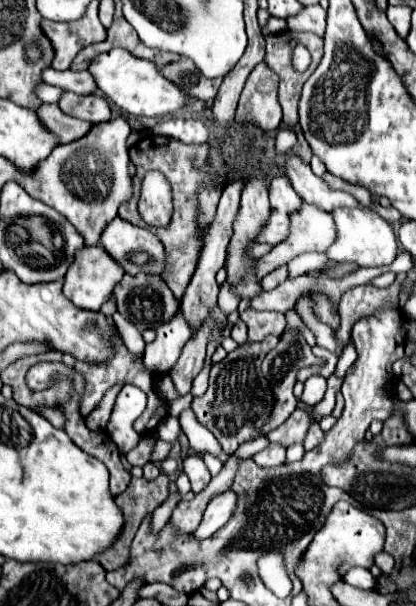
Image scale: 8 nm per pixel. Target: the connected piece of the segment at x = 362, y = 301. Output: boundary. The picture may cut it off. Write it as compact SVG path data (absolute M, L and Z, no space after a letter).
M395 281L391 287L379 289L371 283L359 285L349 289L339 303L339 315L341 315L341 327L337 331L339 341L349 341L349 333L355 321L363 317L371 317L375 311L391 309L397 305L399 295L399 281Z

